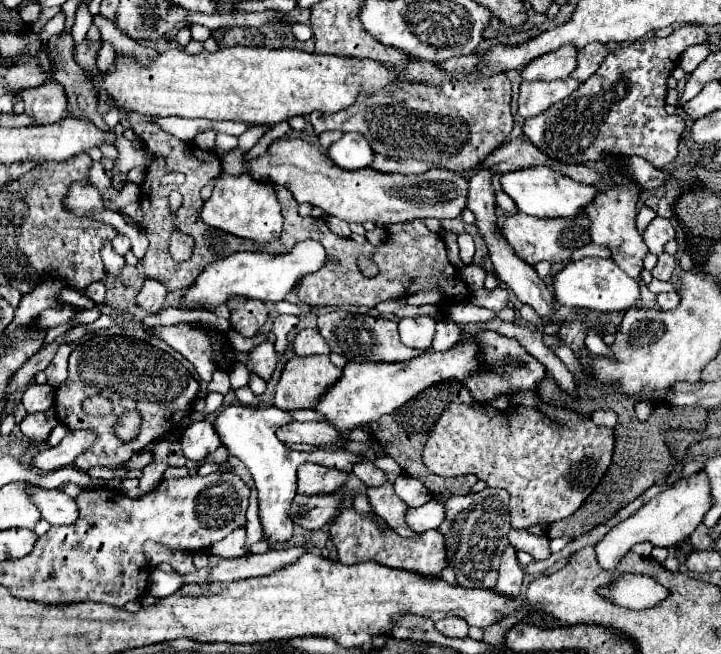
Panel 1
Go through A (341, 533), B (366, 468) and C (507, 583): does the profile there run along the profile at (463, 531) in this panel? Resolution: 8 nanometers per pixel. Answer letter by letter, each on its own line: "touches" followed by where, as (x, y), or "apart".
A: touches (445, 546)
B: apart
C: touches (499, 566)

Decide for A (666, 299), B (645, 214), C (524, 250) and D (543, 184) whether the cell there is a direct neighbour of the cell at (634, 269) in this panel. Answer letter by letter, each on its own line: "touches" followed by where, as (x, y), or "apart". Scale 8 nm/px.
A: apart
B: touches (635, 224)
C: touches (589, 225)
D: touches (590, 201)

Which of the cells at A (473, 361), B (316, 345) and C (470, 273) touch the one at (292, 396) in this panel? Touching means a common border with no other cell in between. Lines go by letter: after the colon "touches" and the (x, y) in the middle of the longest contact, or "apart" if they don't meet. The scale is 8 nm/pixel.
A: touches (328, 387)
B: touches (312, 355)
C: apart

